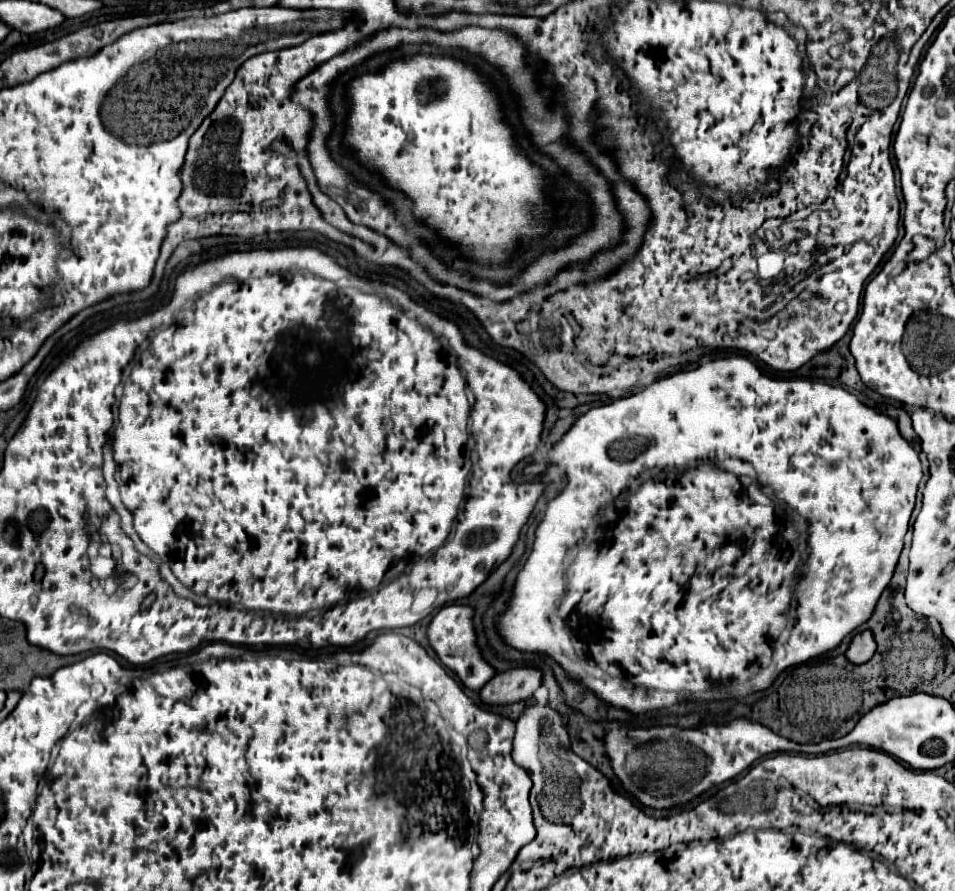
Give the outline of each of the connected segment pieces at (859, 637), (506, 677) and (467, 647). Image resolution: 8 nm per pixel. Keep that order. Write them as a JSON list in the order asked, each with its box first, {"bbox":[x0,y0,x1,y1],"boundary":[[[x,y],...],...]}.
[{"bbox":[846,630,876,664],"boundary":[[[866,630],[866,632],[860,632],[854,636],[854,640],[850,642],[850,646],[846,650],[846,658],[852,664],[864,664],[872,658],[874,652],[876,652],[876,642],[872,638],[872,632]]]},{"bbox":[480,668,542,706],"boundary":[[[516,668],[496,674],[482,690],[480,700],[488,706],[506,706],[528,700],[542,684],[542,672],[536,668]]]},{"bbox":[426,606,494,690],"boundary":[[[444,606],[430,620],[426,634],[428,634],[430,646],[434,648],[440,662],[444,666],[448,666],[450,670],[454,670],[466,688],[480,690],[494,676],[494,668],[484,662],[484,658],[480,656],[480,650],[476,646],[476,636],[474,636],[474,628],[472,628],[472,608],[468,608],[468,606]]]}]

